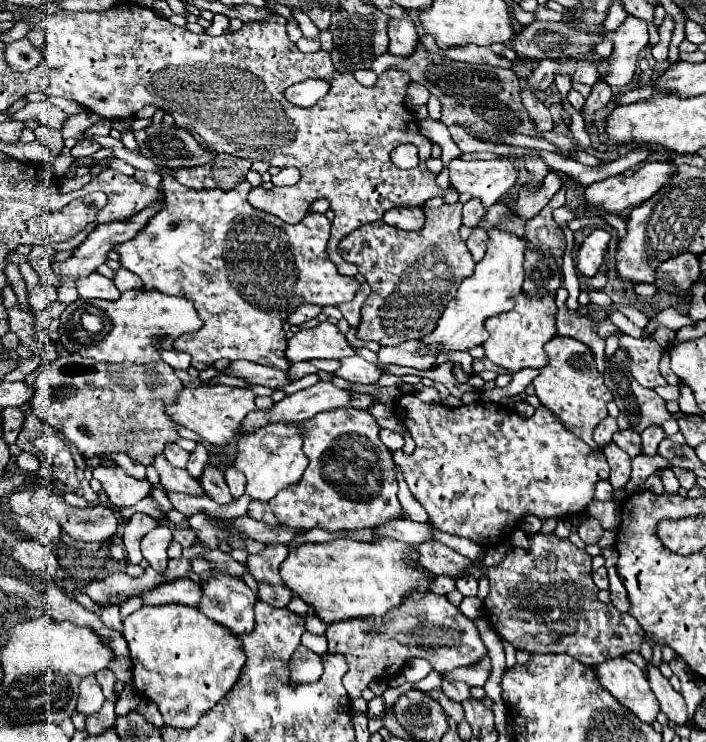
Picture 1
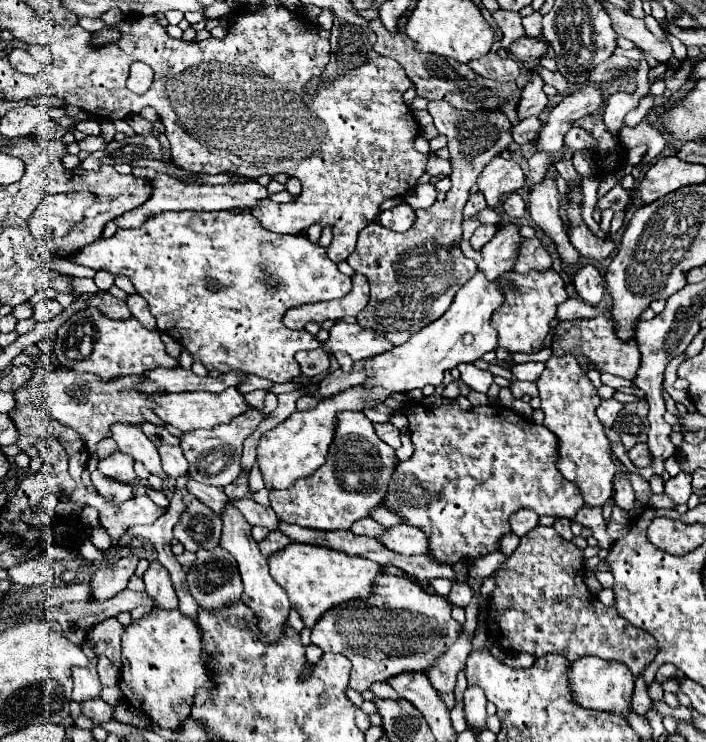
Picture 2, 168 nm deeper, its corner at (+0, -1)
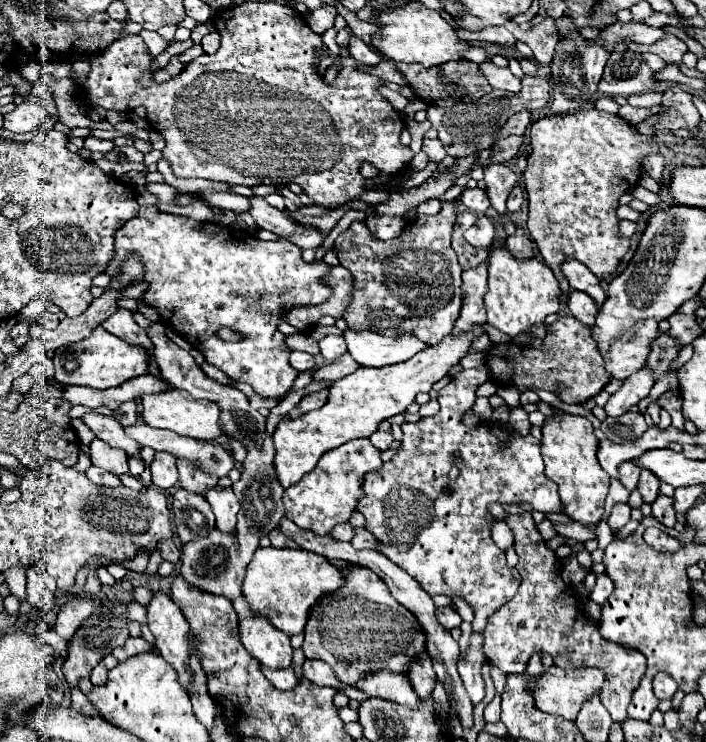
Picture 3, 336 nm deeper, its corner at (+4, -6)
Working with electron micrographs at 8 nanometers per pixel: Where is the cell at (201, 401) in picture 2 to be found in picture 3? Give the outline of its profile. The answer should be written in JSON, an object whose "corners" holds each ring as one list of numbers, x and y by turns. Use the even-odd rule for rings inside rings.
{"corners":[[172,389,172,391,164,391,164,393,156,393,156,395,144,395,142,407,144,407,142,409,142,419,150,427,170,429,178,435,194,437,194,439,216,439,216,437,222,435,222,431,218,427,220,411,218,411,216,403,192,399,192,395,188,395,186,391]]}

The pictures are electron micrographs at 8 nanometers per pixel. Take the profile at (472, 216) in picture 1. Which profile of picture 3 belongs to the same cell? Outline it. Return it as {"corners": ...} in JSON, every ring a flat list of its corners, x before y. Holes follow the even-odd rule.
{"corners":[[476,187,476,189,466,189,466,191,462,193,460,201,462,201,470,211,474,211,476,215,484,215,486,209,490,207,490,199,488,199,486,191,482,191,480,187]]}

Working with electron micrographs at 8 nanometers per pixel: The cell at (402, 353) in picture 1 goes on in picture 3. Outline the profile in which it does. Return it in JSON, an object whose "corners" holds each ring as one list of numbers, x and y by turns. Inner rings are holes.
{"corners":[[328,389,324,391,318,391,318,393,310,393,306,397,302,397,302,401,288,413,290,419,298,419,300,415,308,413,308,411,314,411,314,409,320,409,328,399]]}

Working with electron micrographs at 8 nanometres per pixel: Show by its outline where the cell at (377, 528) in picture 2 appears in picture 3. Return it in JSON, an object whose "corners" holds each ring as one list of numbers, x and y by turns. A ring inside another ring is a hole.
{"corners":[[340,523,340,525,336,525,336,527,332,529,330,537,336,539,336,541,350,541,350,539,352,539,352,525,350,525,350,523]]}

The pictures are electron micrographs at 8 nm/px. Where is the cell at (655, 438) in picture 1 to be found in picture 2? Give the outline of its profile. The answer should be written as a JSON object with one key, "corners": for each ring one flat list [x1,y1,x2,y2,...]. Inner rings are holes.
{"corners":[[636,444,630,452,628,452,630,460,638,466,638,468,646,468,652,464,652,456,650,456,650,450,646,444]]}

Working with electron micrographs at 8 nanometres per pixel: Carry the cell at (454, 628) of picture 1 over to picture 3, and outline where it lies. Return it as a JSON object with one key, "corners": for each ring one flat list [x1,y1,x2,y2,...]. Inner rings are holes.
{"corners":[[354,565,340,573,344,585,338,591,322,595,310,609,302,643,306,659,328,663,336,679,346,685,356,683,356,677,374,669,404,673,408,661,426,647,426,635,416,629,420,627,418,621,390,595,386,583,374,571]]}

